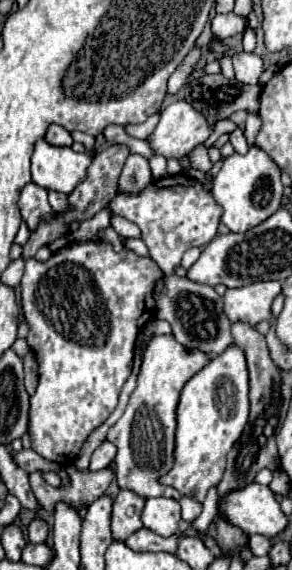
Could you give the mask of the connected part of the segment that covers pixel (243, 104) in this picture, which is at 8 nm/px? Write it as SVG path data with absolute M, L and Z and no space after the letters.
M218 73L192 79L186 85L184 99L194 105L210 125L216 125L216 121L228 119L234 111L258 111L260 91L260 85L242 85Z

